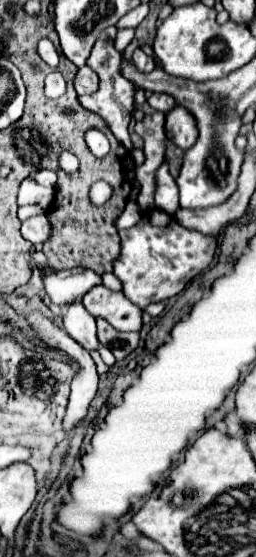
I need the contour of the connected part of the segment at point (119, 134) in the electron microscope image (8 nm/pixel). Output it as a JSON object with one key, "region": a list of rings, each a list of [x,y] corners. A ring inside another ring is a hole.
{"region":[[[106,28],[98,36],[98,40],[96,40],[96,44],[94,44],[88,60],[86,60],[86,66],[90,66],[98,74],[98,78],[100,78],[100,90],[94,92],[92,95],[80,96],[78,99],[86,110],[92,110],[92,112],[100,114],[108,122],[112,134],[122,142],[122,146],[126,150],[130,150],[132,142],[130,142],[130,136],[128,136],[128,122],[130,122],[132,112],[134,112],[134,84],[130,84],[120,74],[122,54],[114,48],[114,38],[116,38],[116,30],[112,30],[112,28]]]}

